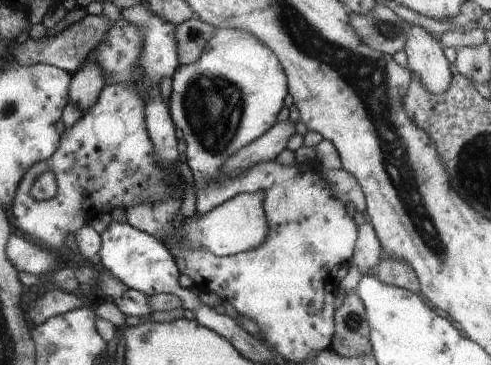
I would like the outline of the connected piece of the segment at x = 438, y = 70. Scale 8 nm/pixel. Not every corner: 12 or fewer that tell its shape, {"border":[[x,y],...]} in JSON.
{"border":[[410,25],[408,69],[432,94],[450,84],[453,66],[437,36]]}

